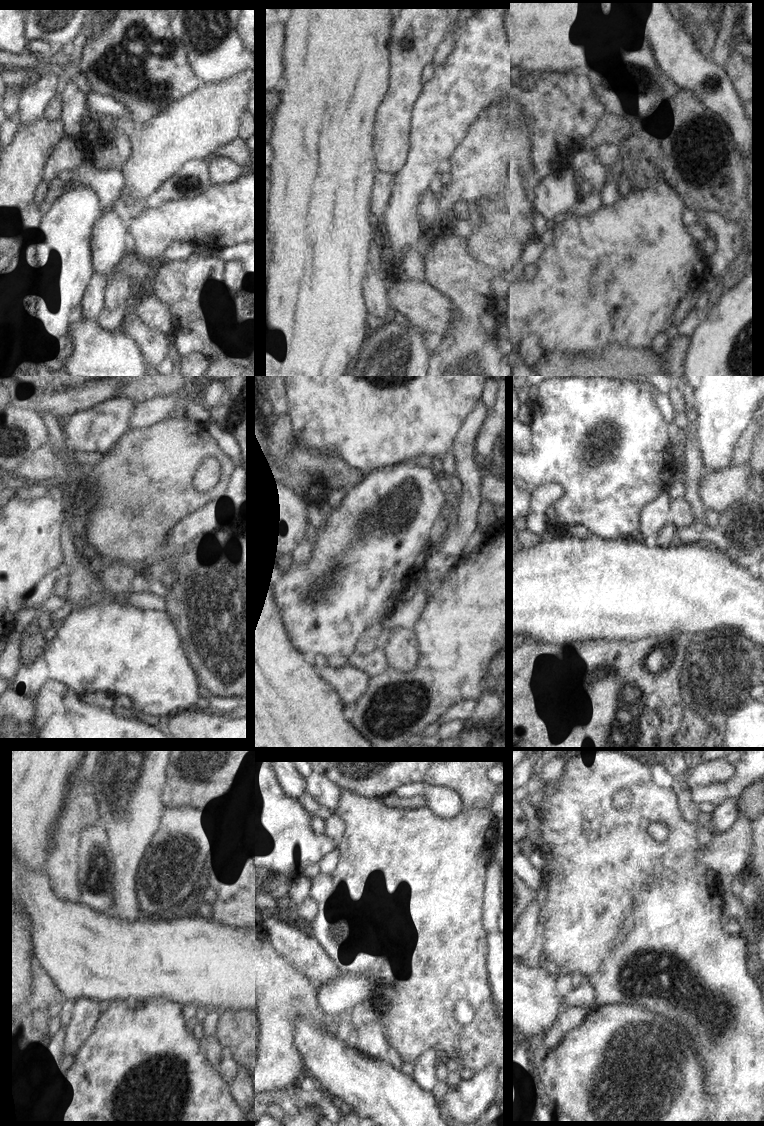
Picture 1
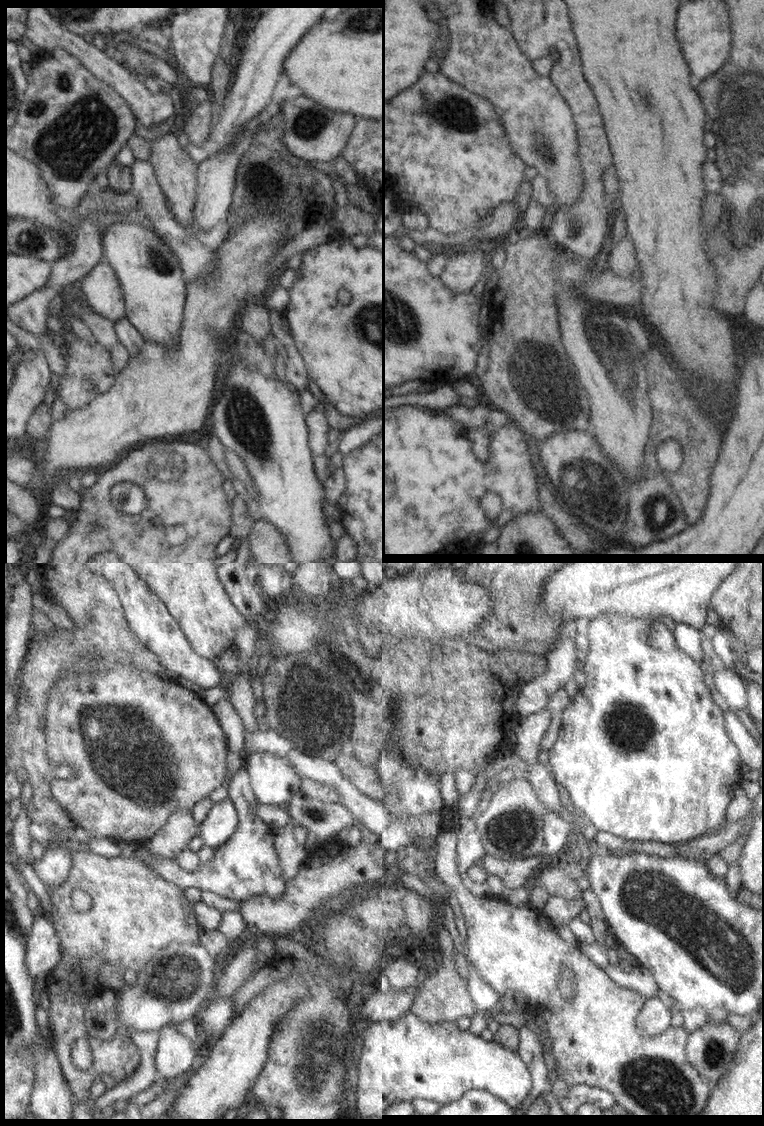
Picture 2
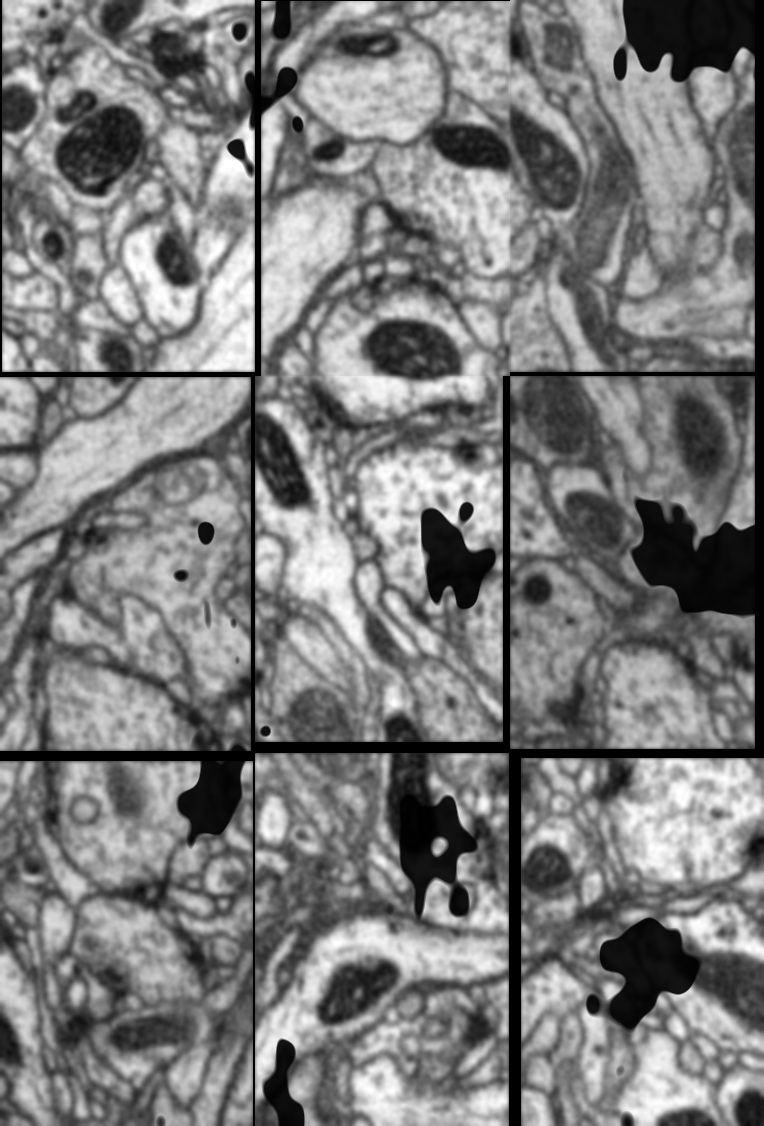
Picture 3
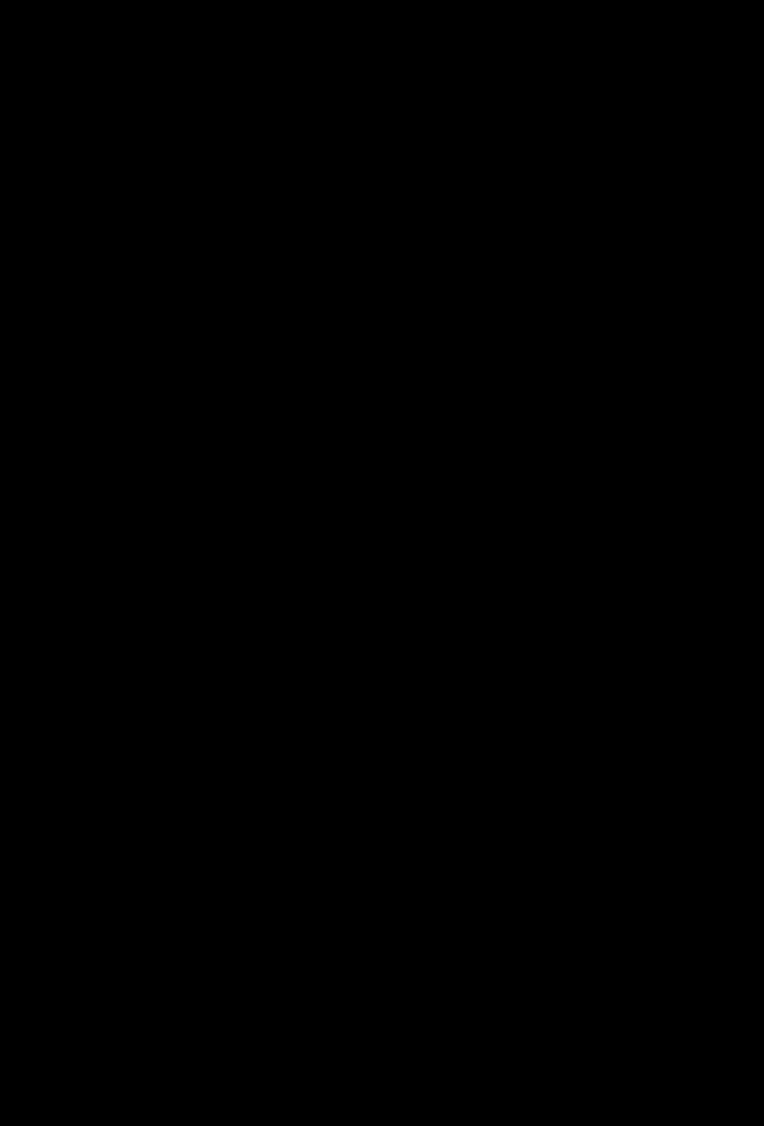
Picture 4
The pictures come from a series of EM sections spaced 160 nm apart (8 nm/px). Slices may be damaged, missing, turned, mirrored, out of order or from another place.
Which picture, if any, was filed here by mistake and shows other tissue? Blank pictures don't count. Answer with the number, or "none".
none

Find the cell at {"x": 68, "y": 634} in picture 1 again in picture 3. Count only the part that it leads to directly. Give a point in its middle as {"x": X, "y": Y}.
{"x": 380, "y": 1091}

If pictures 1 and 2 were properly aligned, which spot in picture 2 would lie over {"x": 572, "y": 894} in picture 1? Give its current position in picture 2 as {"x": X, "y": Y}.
{"x": 188, "y": 569}

